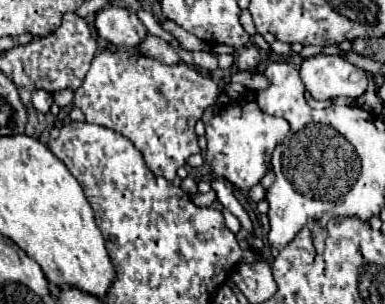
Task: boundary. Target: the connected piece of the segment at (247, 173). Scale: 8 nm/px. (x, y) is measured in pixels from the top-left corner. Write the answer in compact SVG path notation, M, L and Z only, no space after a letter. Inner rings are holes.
M239 101L235 105L223 107L207 125L205 125L205 137L207 137L207 151L205 161L215 171L217 177L227 179L237 189L251 189L261 181L265 171L271 167L271 153L275 145L279 145L289 131L289 125L285 119L265 115L255 101Z

